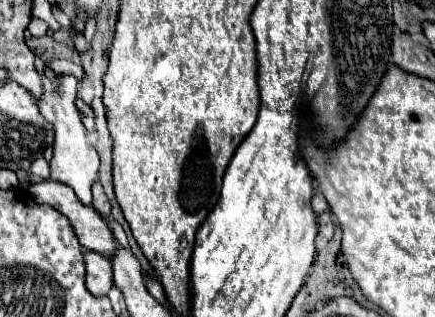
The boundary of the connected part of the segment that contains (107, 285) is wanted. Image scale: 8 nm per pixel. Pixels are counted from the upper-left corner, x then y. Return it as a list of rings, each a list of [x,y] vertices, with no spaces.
[[[87,251],[85,253],[85,265],[87,265],[87,291],[93,297],[107,297],[109,289],[113,287],[113,269],[111,261],[107,257],[101,257],[99,253]]]

